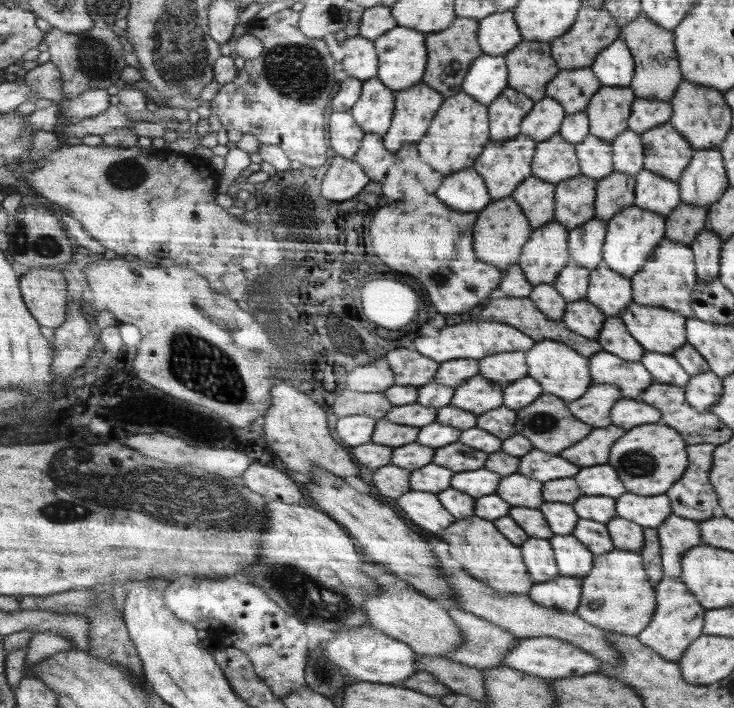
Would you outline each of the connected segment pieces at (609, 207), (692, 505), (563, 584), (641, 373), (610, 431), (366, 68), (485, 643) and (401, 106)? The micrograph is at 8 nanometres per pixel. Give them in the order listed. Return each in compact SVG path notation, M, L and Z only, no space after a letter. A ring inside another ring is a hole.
M611 172L597 181L596 216L609 221L636 202L636 178L624 172Z
M712 444L689 445L690 468L668 491L666 496L672 501L673 514L690 520L708 520L712 510L718 506L714 488L708 482L708 472L712 468Z
M562 577L536 584L530 591L530 600L536 605L560 612L576 612L581 603L584 581L580 577Z
M604 350L590 357L589 368L590 372L594 372L593 383L612 384L622 388L620 391L622 398L641 396L644 389L654 382L642 363L618 358Z
M596 428L586 436L586 440L580 440L574 444L574 448L566 448L560 456L578 464L578 466L596 466L596 464L606 464L608 462L608 452L610 446L624 436L624 428Z
M358 34L340 42L345 55L342 60L342 76L368 80L378 74L378 55L373 40Z
M448 609L450 618L454 620L454 624L457 624L458 630L460 630L461 638L463 639L463 644L454 647L452 651L446 653L446 658L460 664L469 665L472 668L477 668L478 670L484 668L497 667L502 665L502 657L510 651L510 647L519 642L517 637L514 637L512 634L505 632L504 628L480 616L476 616L474 613L466 612L462 609Z
M422 82L404 91L396 91L391 126L383 136L385 147L394 154L409 143L424 138L432 118L440 109L444 98Z

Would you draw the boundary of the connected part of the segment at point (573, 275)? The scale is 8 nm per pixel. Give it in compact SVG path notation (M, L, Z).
M573 259L562 268L557 280L554 280L554 288L560 292L560 296L567 302L582 300L588 290L589 270L578 266Z

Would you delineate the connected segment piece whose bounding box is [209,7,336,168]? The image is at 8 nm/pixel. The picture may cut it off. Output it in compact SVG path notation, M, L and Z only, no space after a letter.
M286 7L277 13L271 14L265 20L257 19L253 21L254 28L250 30L250 34L258 40L262 41L263 50L262 54L256 58L250 58L245 60L245 65L242 70L237 74L236 78L229 82L227 85L222 85L216 97L210 103L210 109L213 114L222 122L222 128L224 131L236 130L242 133L250 133L256 136L261 144L275 144L279 146L283 152L288 156L290 161L298 161L304 165L304 167L320 167L326 162L326 144L324 144L324 138L326 138L326 130L322 128L324 126L324 110L332 98L332 92L334 92L334 59L328 51L326 41L310 39L300 29L301 13L292 10L290 7Z

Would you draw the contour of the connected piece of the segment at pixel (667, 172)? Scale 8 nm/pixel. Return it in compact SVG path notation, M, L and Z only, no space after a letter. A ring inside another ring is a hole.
M670 123L643 132L640 138L644 147L643 168L678 182L695 154L689 141Z

